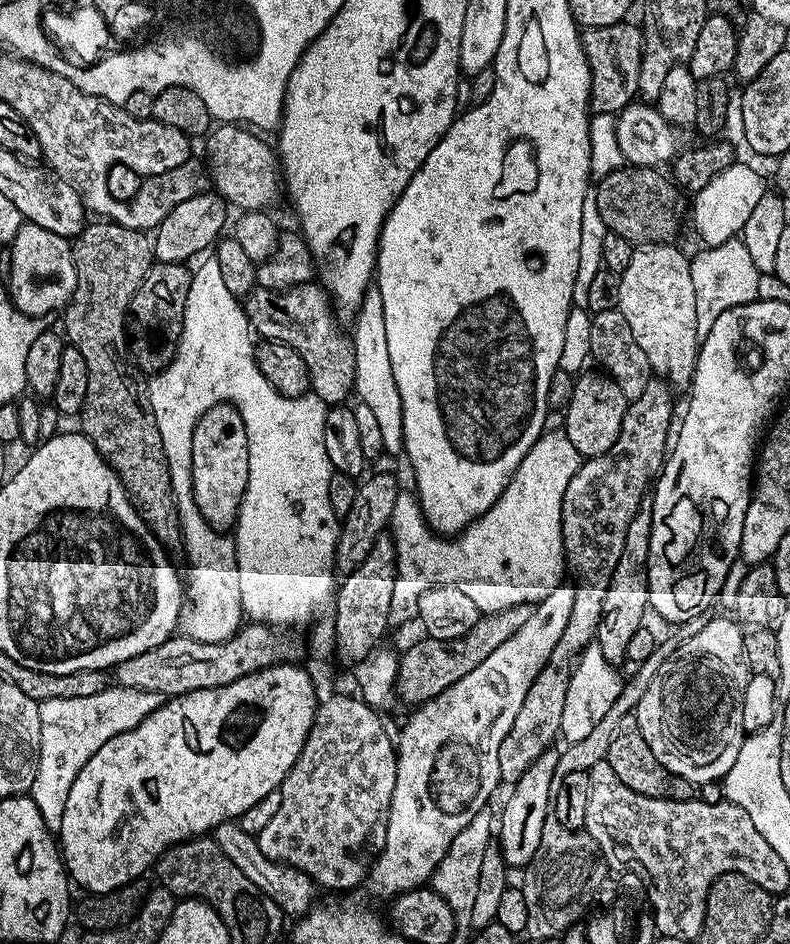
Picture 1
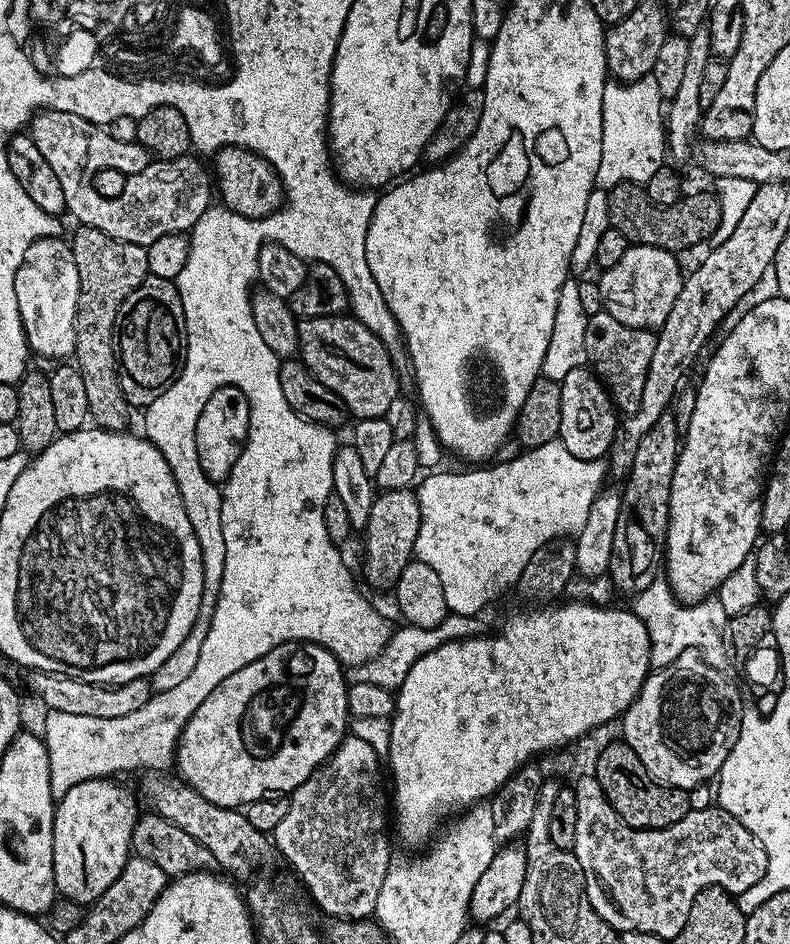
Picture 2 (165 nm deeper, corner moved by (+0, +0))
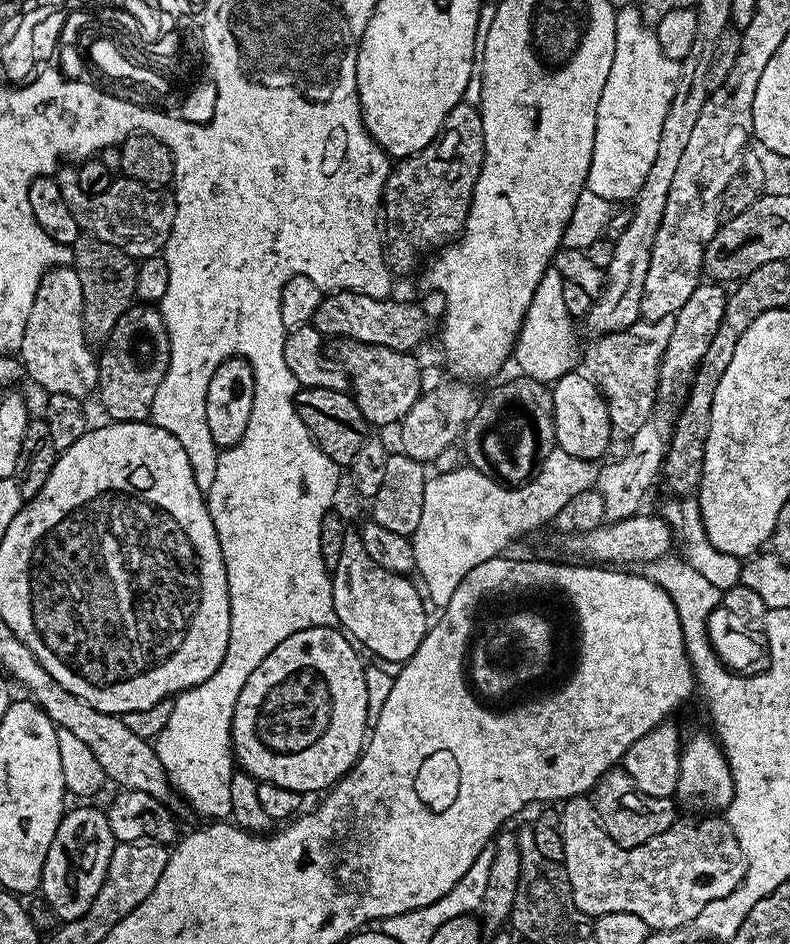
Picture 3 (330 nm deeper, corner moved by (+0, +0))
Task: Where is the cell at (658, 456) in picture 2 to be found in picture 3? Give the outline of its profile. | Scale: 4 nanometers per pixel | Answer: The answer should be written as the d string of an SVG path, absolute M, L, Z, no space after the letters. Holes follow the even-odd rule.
M702 282L686 298L686 306L678 310L674 316L674 330L670 334L670 342L666 344L666 354L660 363L660 381L657 397L668 404L683 401L687 395L692 376L697 365L706 358L706 350L710 350L710 342L714 334L718 334L718 326L722 326L722 314L726 314L728 292L723 283Z

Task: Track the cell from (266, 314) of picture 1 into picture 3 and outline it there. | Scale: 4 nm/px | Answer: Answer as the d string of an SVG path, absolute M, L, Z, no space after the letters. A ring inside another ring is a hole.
M341 339L339 363L348 374L348 382L358 410L362 410L369 425L392 424L400 421L418 402L422 391L420 385L420 364L412 352L390 350L386 346L374 346L357 340Z

